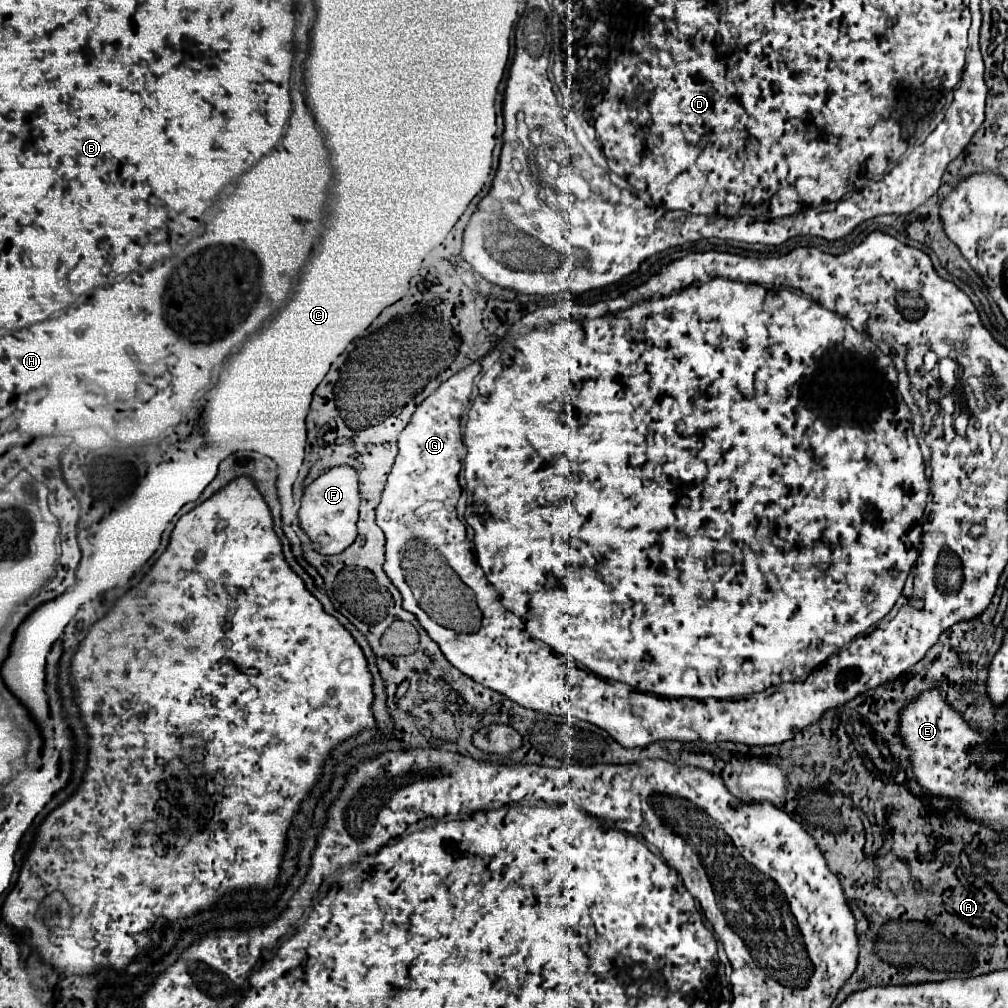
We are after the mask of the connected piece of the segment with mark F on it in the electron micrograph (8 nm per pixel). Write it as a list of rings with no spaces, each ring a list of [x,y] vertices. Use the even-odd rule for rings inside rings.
[[[339,465],[325,471],[305,489],[299,507],[299,527],[309,535],[317,553],[337,555],[355,541],[359,501],[361,499],[359,499],[357,473],[347,465]]]

